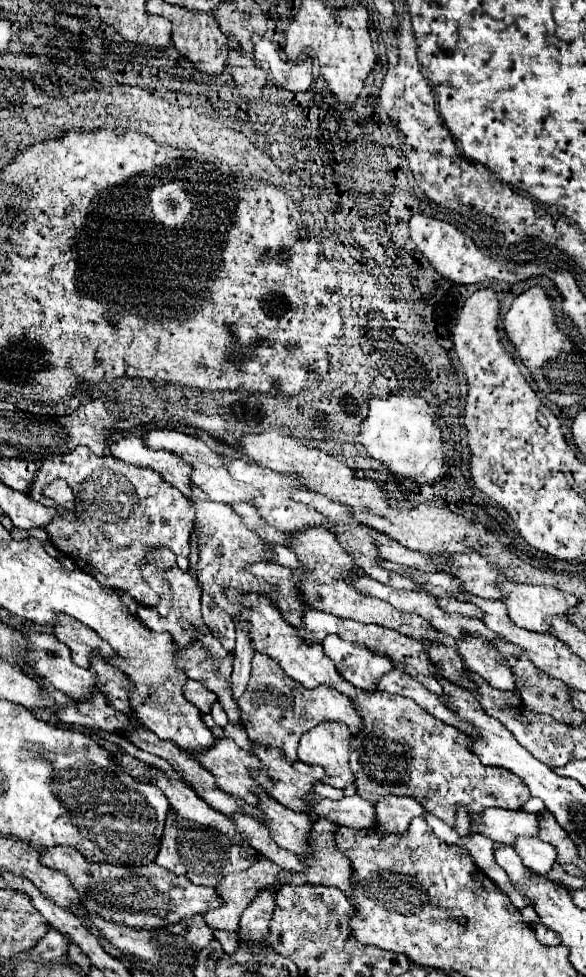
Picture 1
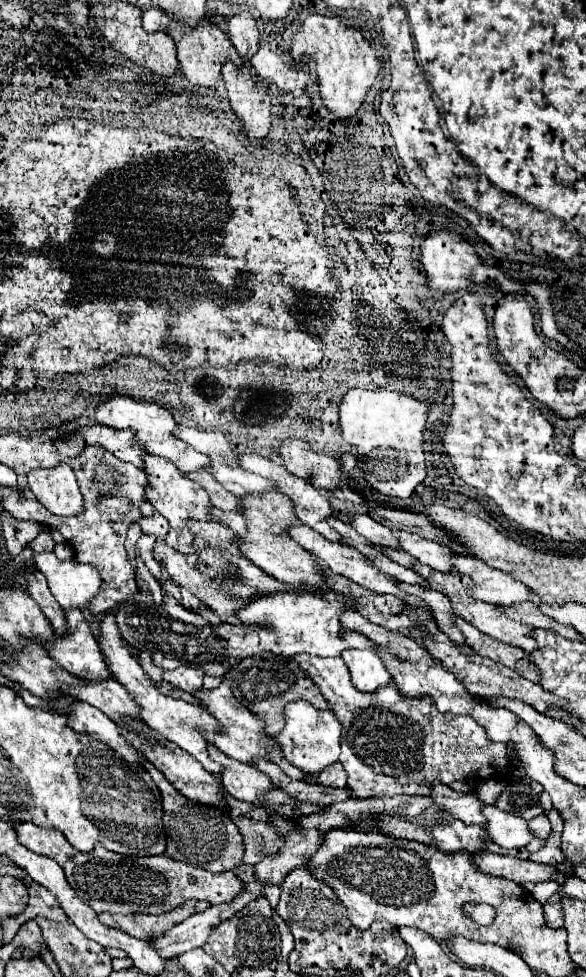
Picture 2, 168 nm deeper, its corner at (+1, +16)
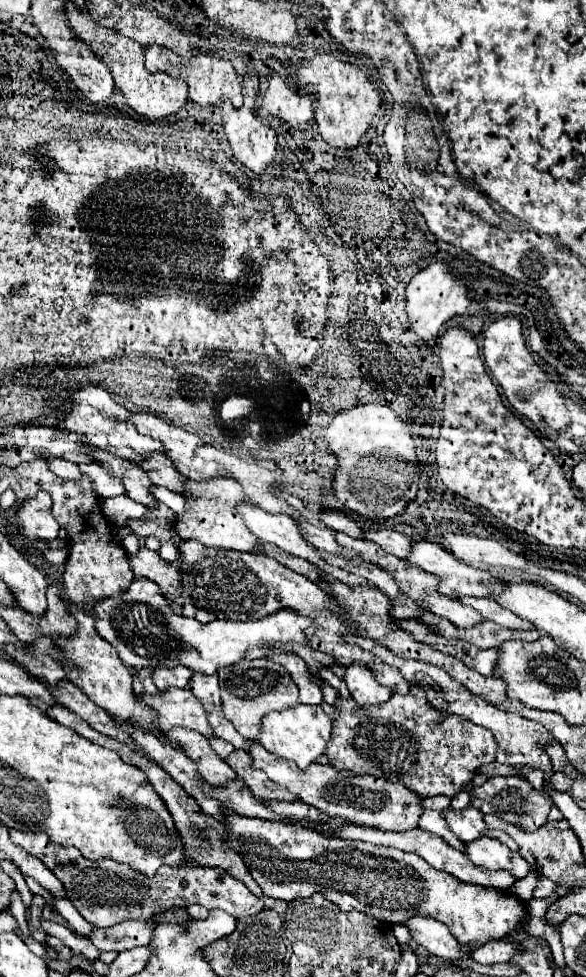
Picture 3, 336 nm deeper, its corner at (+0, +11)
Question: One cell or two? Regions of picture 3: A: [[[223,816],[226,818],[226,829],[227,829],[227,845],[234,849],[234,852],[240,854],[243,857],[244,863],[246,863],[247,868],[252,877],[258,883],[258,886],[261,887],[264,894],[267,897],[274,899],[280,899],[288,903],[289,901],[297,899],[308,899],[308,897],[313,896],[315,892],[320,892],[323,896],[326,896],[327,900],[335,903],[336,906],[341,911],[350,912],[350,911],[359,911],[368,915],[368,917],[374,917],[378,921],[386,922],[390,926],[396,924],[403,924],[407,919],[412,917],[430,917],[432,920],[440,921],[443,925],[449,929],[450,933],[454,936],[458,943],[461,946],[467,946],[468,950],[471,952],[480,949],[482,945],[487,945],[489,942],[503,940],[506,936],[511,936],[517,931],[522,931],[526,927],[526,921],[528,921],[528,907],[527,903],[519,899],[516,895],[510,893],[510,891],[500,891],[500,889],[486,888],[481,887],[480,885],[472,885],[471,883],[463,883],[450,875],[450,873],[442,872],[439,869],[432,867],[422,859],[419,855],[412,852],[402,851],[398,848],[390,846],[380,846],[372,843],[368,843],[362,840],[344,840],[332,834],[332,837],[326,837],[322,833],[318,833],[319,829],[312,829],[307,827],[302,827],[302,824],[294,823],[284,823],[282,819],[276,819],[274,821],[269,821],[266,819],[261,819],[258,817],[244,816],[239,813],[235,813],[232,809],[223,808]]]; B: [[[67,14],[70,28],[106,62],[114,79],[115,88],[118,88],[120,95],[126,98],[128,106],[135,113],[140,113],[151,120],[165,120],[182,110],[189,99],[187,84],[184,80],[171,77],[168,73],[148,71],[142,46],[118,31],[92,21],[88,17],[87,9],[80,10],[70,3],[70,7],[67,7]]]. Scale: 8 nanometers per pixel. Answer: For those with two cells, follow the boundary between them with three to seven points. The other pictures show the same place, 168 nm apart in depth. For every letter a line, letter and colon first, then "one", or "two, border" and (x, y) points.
A: one
B: one

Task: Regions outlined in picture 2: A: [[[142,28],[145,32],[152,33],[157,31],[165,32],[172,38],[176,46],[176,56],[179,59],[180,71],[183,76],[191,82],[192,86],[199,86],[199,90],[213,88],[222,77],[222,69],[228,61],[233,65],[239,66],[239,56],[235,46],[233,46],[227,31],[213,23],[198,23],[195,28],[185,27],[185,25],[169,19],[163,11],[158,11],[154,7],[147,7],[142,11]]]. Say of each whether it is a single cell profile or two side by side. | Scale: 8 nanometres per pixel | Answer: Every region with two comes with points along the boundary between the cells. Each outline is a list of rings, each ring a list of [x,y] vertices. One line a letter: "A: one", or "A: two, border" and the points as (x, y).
A: one

